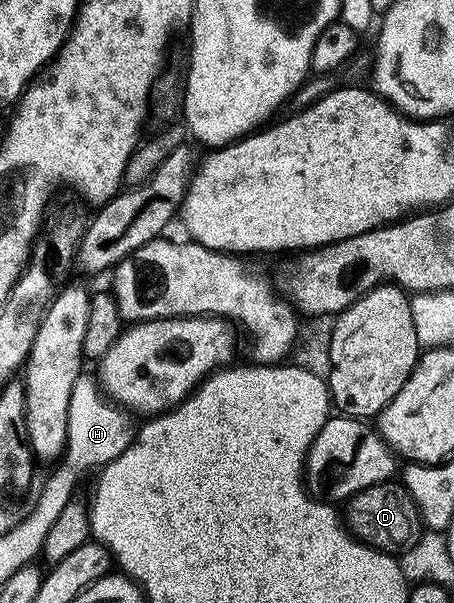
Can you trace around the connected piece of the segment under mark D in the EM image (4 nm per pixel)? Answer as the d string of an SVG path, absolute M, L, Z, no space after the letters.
M396 479L384 480L382 484L367 486L367 490L359 490L354 496L349 497L344 508L343 520L350 533L362 544L370 544L372 548L377 548L381 552L405 553L415 546L422 536L421 512L415 506L405 485Z

